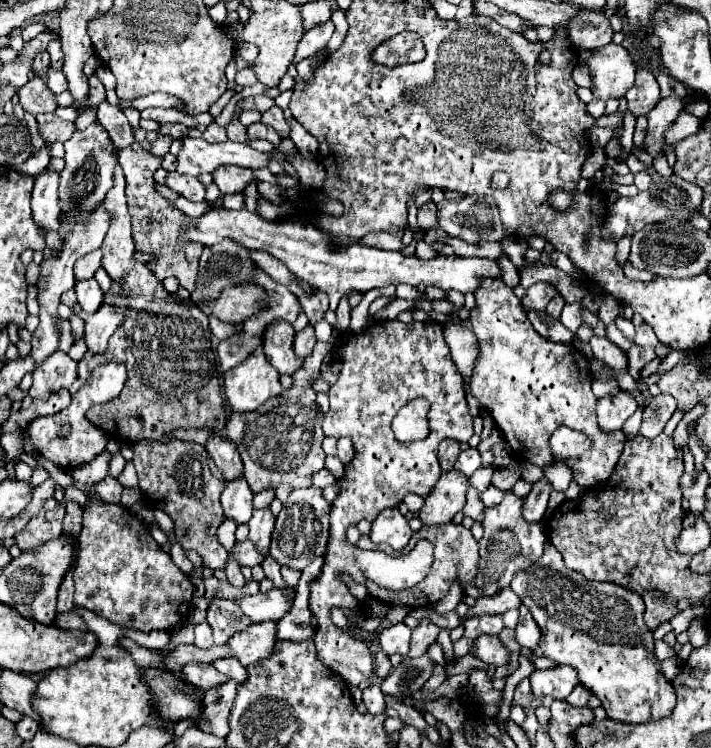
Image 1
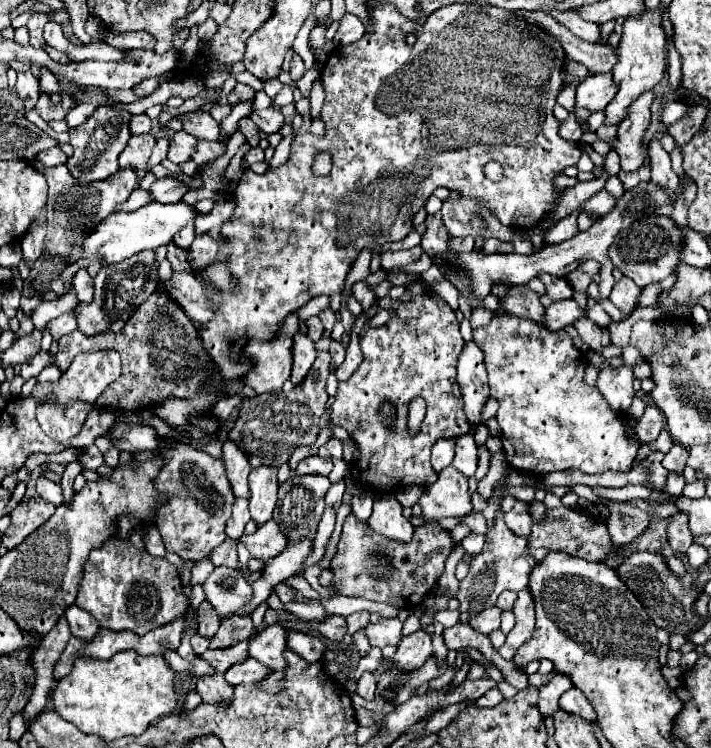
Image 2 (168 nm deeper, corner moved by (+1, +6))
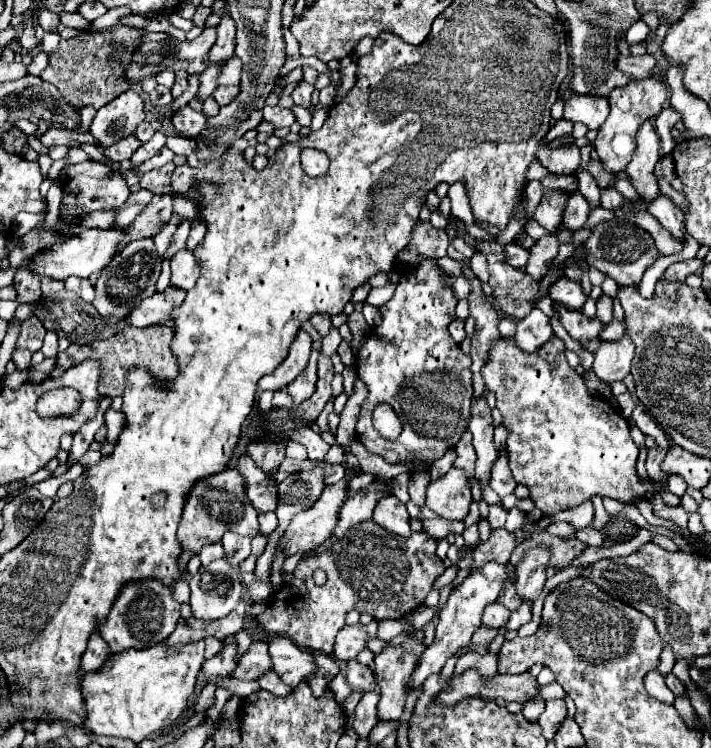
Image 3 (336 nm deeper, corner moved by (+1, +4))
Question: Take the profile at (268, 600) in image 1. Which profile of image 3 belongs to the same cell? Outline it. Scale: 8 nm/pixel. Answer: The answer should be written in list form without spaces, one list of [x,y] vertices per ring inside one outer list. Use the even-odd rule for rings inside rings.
[[[214,560],[188,578],[190,608],[198,620],[218,620],[228,616],[242,596],[242,576],[230,562]]]

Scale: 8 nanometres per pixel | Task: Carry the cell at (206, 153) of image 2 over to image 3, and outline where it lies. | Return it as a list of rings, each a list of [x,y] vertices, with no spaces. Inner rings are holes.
[[[170,136],[166,140],[166,146],[172,148],[174,154],[182,154],[182,156],[190,156],[196,150],[196,142],[192,138],[184,138],[184,136]]]

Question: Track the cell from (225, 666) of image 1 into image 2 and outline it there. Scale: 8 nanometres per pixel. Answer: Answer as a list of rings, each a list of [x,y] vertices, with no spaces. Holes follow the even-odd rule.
[[[246,658],[242,662],[236,662],[234,666],[230,666],[224,674],[224,678],[232,684],[250,684],[250,682],[260,682],[270,670],[266,666],[262,666],[258,660],[254,658]]]

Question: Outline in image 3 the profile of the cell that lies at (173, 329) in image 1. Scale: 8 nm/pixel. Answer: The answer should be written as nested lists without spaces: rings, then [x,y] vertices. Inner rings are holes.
[[[124,326],[122,332],[118,332],[116,336],[110,336],[108,340],[96,340],[88,346],[72,344],[66,352],[58,354],[56,364],[68,370],[68,368],[76,366],[76,362],[82,362],[84,358],[100,360],[100,366],[104,366],[104,374],[100,374],[98,390],[100,390],[100,394],[106,394],[106,396],[114,398],[114,396],[122,396],[122,392],[124,392],[124,374],[132,366],[150,368],[150,372],[156,378],[160,378],[160,382],[176,378],[178,366],[176,366],[176,358],[170,352],[170,342],[172,342],[172,328],[170,326],[148,326],[148,328]]]

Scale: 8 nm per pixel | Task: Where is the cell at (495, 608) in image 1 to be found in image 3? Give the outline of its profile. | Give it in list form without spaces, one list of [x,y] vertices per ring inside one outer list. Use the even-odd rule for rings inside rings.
[[[506,582],[504,584],[504,590],[500,592],[498,602],[504,604],[508,610],[516,610],[522,604],[522,598],[520,598],[520,594],[516,594],[516,588],[514,588],[512,582]]]

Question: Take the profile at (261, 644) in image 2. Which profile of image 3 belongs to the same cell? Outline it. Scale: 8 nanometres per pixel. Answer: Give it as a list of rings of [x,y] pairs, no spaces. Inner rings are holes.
[[[276,636],[270,640],[270,656],[274,672],[280,674],[284,684],[292,688],[300,682],[308,682],[312,674],[316,674],[316,662],[312,652],[298,648],[284,636]]]

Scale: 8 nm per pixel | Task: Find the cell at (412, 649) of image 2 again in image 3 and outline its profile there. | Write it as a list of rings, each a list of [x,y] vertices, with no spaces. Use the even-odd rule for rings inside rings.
[[[386,646],[374,658],[374,676],[380,686],[378,722],[398,722],[406,702],[406,684],[412,670],[418,664],[418,656],[406,654],[400,646]]]

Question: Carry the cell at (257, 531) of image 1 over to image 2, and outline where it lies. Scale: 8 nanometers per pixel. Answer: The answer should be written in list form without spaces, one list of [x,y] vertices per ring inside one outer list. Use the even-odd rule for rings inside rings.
[[[256,468],[250,474],[250,514],[256,526],[272,518],[276,506],[276,468]]]

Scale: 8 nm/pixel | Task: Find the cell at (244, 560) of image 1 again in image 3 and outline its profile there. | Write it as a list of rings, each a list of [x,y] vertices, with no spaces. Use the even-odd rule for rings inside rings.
[[[348,480],[328,484],[312,508],[302,510],[294,516],[292,524],[284,532],[278,550],[286,544],[288,556],[296,552],[308,552],[318,548],[326,538],[332,536],[332,530],[338,522],[340,508],[348,500]]]

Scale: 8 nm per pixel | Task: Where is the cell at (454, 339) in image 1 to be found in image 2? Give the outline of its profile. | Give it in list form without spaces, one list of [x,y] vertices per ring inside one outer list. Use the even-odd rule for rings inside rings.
[[[474,340],[464,344],[456,370],[456,380],[460,384],[464,400],[464,412],[468,416],[468,422],[476,426],[480,424],[480,410],[488,400],[488,380],[484,368],[484,352],[480,352]]]

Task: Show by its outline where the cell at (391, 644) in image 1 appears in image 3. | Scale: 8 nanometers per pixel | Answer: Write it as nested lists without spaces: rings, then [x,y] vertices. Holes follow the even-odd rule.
[[[372,620],[368,626],[356,624],[356,626],[344,626],[334,642],[334,658],[340,662],[348,662],[356,658],[356,654],[366,646],[364,638],[376,638],[376,622]]]

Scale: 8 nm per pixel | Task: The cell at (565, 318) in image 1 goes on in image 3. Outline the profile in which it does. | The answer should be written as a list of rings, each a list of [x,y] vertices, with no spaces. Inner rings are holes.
[[[534,308],[532,314],[518,320],[514,342],[516,346],[520,346],[520,350],[536,352],[548,340],[550,340],[550,318],[542,310]]]

